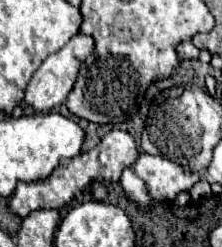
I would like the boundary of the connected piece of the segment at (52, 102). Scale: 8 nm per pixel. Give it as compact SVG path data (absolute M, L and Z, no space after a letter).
M79 34L73 36L61 50L47 56L45 62L35 70L35 74L31 76L31 82L27 84L27 90L25 90L25 102L37 112L47 112L47 110L61 106L75 84L75 76L77 76L83 60L89 54L91 54L91 38L79 36Z

